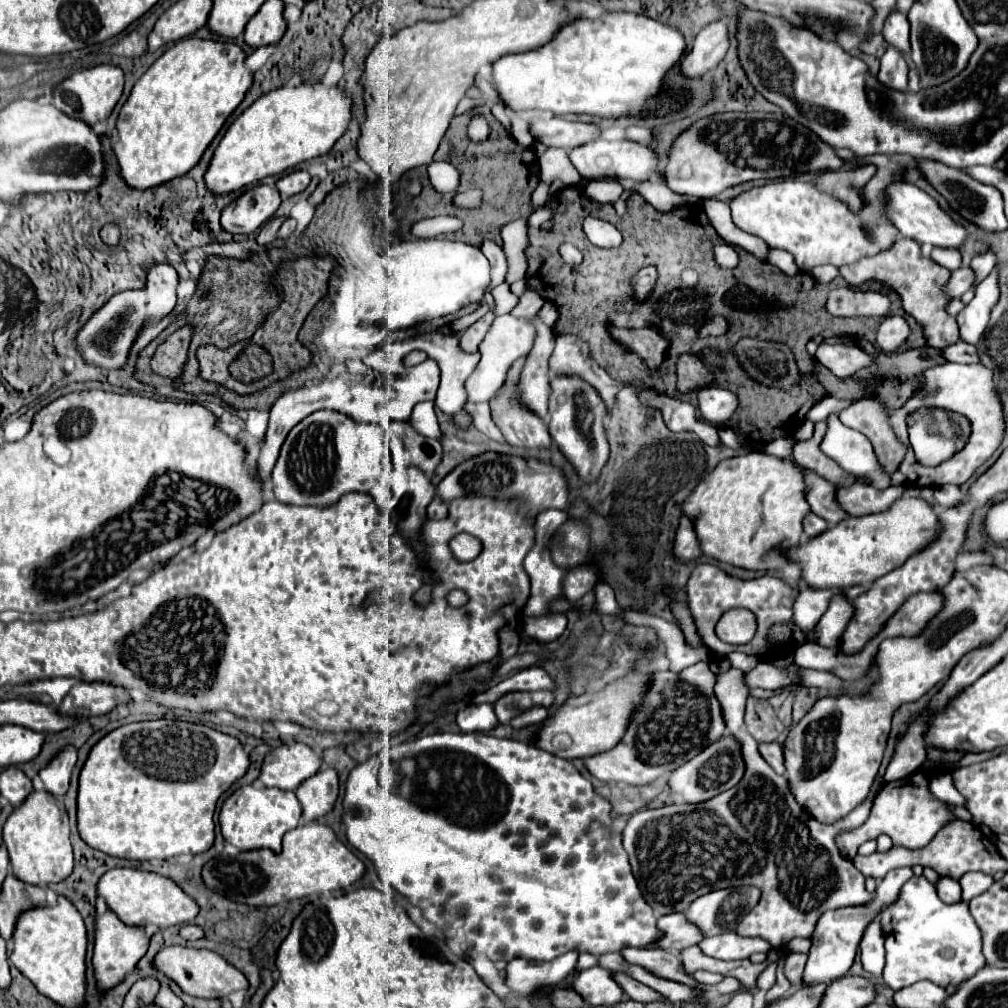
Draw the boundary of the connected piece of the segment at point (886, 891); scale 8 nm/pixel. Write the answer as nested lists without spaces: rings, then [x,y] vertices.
[[[902,867],[902,869],[892,869],[876,887],[872,901],[864,903],[864,905],[856,905],[856,907],[840,907],[834,911],[826,911],[818,923],[816,929],[812,933],[812,947],[808,953],[808,963],[804,969],[804,985],[812,985],[812,983],[828,983],[830,979],[838,979],[842,975],[848,973],[848,969],[852,967],[858,943],[866,931],[866,927],[878,919],[878,915],[890,907],[892,903],[898,901],[900,897],[900,889],[902,885],[912,877],[912,869],[910,867]]]

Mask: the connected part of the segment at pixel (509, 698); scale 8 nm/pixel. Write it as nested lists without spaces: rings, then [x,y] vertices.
[[[512,691],[512,693],[502,695],[494,703],[494,711],[500,723],[508,723],[520,711],[526,711],[528,707],[534,707],[534,705],[550,707],[552,701],[554,697],[550,691]]]

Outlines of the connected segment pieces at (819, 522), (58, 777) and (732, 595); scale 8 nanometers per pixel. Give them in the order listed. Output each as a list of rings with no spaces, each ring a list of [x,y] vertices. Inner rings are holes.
[[[808,513],[806,517],[804,517],[804,539],[812,539],[814,535],[818,535],[820,531],[824,531],[826,529],[826,523],[824,523],[824,519],[820,519],[818,515],[814,515],[814,513]]]
[[[64,749],[56,755],[38,775],[48,793],[54,797],[64,797],[70,787],[70,773],[76,765],[76,749]]]
[[[696,565],[696,569],[692,571],[688,585],[686,585],[686,593],[688,593],[688,605],[696,623],[696,631],[702,639],[702,643],[714,651],[714,653],[730,653],[730,651],[742,651],[746,655],[758,655],[758,653],[766,653],[772,649],[766,649],[766,629],[774,623],[786,623],[792,621],[792,587],[788,587],[786,583],[782,583],[776,577],[760,577],[760,579],[752,579],[752,581],[740,581],[734,577],[728,577],[722,569],[714,567],[714,565]],[[734,607],[746,607],[748,611],[752,611],[756,615],[756,623],[758,623],[758,631],[754,635],[754,639],[746,645],[728,645],[722,643],[716,633],[714,627],[718,623],[718,619]]]

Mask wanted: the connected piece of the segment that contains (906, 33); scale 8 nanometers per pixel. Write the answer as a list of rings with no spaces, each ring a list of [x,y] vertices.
[[[890,13],[884,21],[882,35],[884,35],[886,43],[890,47],[898,49],[900,53],[910,51],[910,23],[904,13]]]

